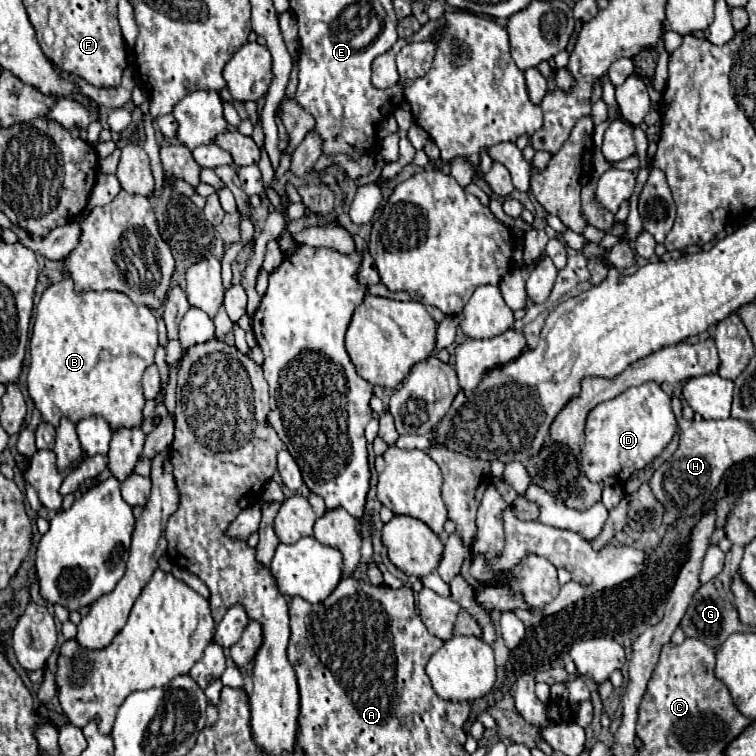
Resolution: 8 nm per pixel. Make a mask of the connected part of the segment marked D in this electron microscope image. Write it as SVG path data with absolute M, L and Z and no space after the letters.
M645 382L637 388L629 388L613 400L597 404L589 412L585 424L585 444L581 450L581 468L591 482L603 482L605 486L623 486L633 472L651 464L665 450L665 446L677 432L679 424L671 410L671 398L663 392L663 388L657 382Z

